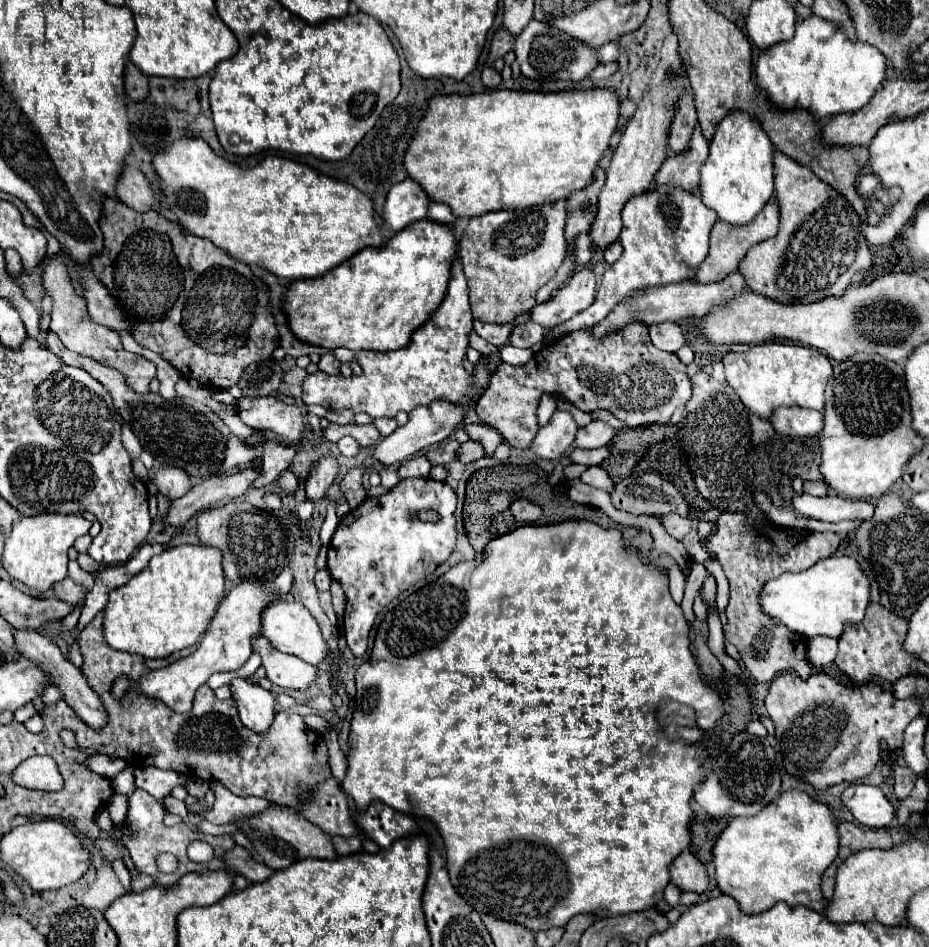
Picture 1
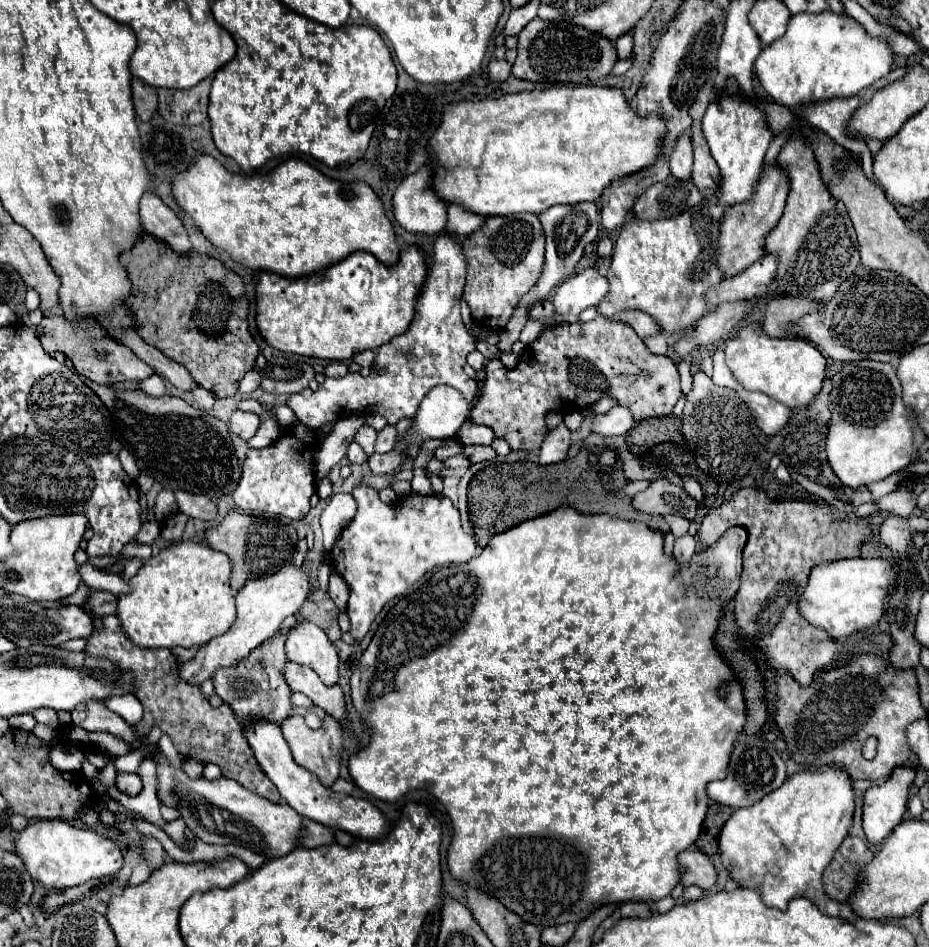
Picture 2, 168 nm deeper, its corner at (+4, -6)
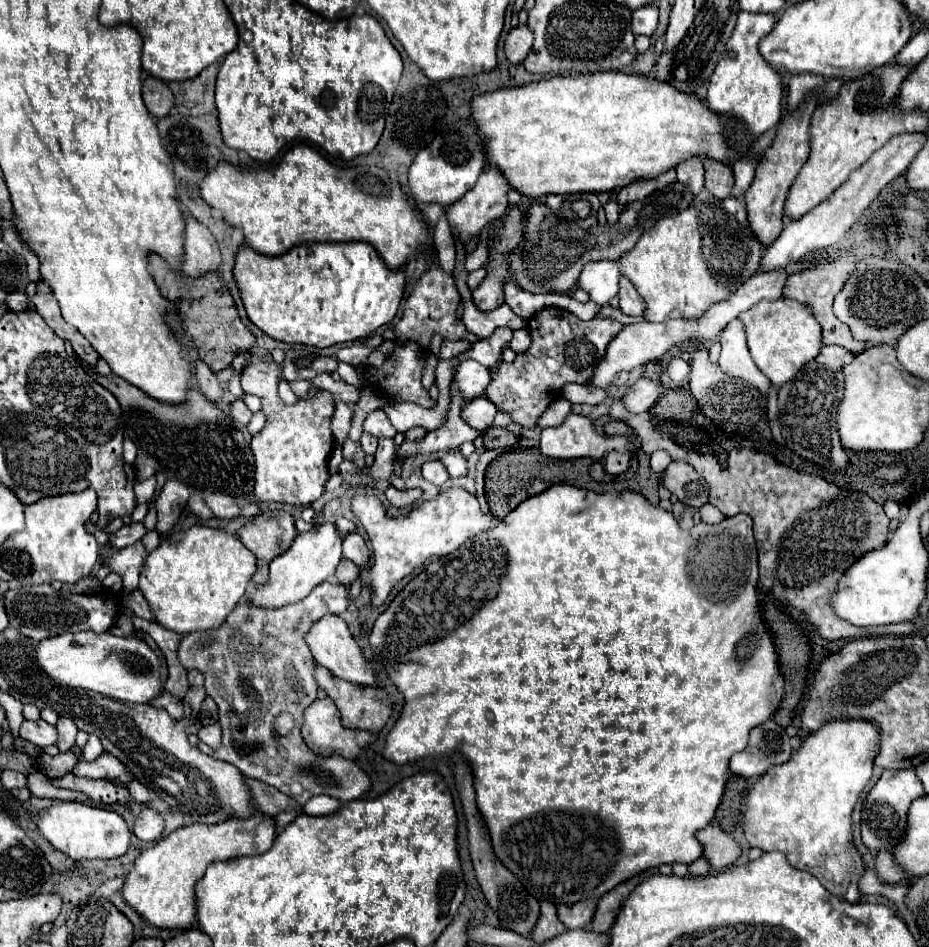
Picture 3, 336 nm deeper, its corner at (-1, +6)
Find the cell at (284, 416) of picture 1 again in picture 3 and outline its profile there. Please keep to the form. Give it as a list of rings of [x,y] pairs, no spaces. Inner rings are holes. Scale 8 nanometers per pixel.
[[[235,400],[233,406],[231,406],[231,416],[233,416],[237,422],[241,422],[241,424],[249,424],[253,412],[245,406],[243,400]]]

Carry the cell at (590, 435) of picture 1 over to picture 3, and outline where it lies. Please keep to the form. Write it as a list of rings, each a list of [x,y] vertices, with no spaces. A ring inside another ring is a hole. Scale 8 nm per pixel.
[[[639,378],[633,386],[627,388],[627,394],[621,398],[621,402],[629,412],[641,414],[641,412],[647,412],[655,404],[655,400],[663,394],[663,390],[665,388],[661,382]]]

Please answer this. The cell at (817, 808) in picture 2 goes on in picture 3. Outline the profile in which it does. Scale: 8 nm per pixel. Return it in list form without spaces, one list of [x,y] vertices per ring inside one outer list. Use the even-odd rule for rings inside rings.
[[[865,720],[829,722],[815,734],[809,734],[801,748],[791,756],[789,764],[771,768],[749,788],[743,834],[751,848],[761,848],[763,852],[783,852],[793,868],[813,874],[831,894],[843,896],[853,904],[861,902],[863,892],[859,890],[859,880],[865,874],[865,862],[851,846],[851,812],[861,790],[871,780],[877,744],[877,726]]]

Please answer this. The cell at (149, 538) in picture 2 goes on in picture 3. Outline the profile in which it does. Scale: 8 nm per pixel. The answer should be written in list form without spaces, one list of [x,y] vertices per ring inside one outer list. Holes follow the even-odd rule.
[[[131,522],[129,526],[123,526],[119,532],[111,534],[109,544],[115,546],[115,548],[125,548],[125,546],[141,540],[145,534],[147,534],[147,528],[145,528],[143,522]]]

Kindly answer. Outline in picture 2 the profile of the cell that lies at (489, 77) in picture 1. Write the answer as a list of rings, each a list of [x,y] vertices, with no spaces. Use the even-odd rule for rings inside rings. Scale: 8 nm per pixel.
[[[492,60],[490,66],[488,66],[490,80],[494,80],[494,82],[506,80],[510,76],[510,68],[512,68],[512,64],[506,62],[506,60]]]

